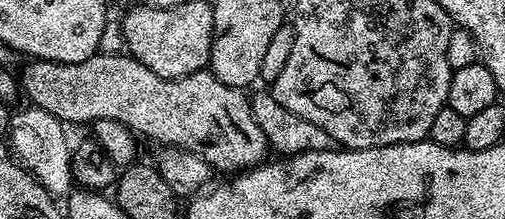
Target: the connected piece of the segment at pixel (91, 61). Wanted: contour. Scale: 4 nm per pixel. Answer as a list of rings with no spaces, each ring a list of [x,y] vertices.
[[[105,52],[89,56],[84,62],[75,64],[31,59],[22,76],[20,72],[21,91],[24,96],[26,92],[33,107],[47,111],[67,125],[90,126],[95,120],[120,122],[139,137],[147,136],[150,140],[159,140],[159,145],[183,148],[196,154],[199,160],[210,165],[211,169],[218,171],[219,168],[220,171],[226,172],[222,174],[237,174],[248,168],[257,168],[267,159],[268,145],[264,138],[264,130],[256,126],[256,118],[252,118],[250,101],[243,89],[224,86],[224,82],[220,82],[220,78],[213,76],[209,70],[169,80],[152,74],[148,66],[144,66],[129,54],[113,56],[112,53]]]

